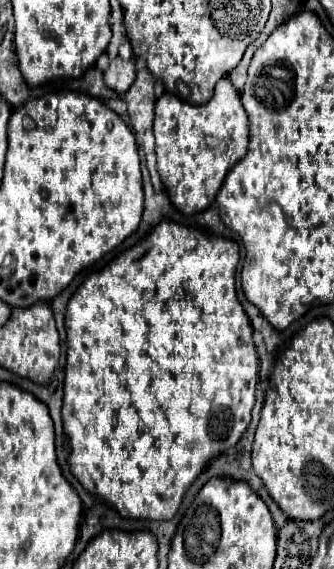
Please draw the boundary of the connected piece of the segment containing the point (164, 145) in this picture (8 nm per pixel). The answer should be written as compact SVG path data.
M221 78L213 98L201 108L195 108L191 102L181 102L181 98L165 92L155 106L153 134L157 170L171 202L183 214L195 214L213 204L229 168L245 156L247 112L229 78Z

